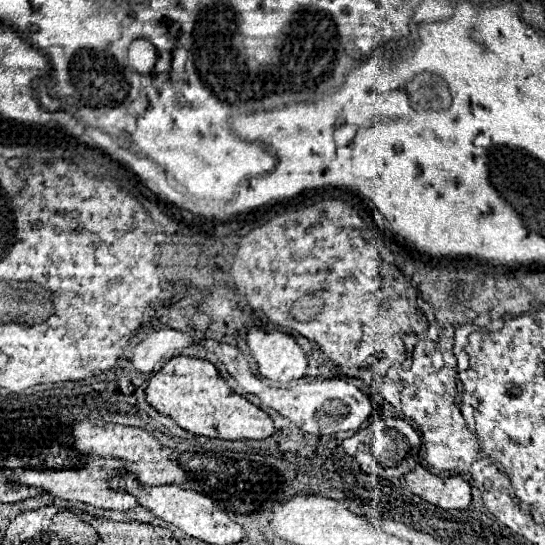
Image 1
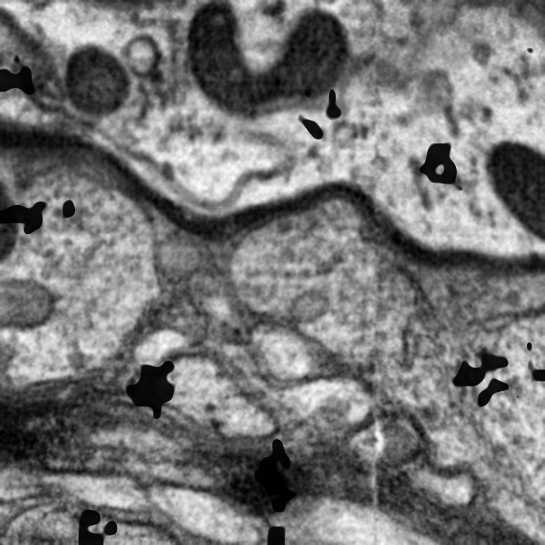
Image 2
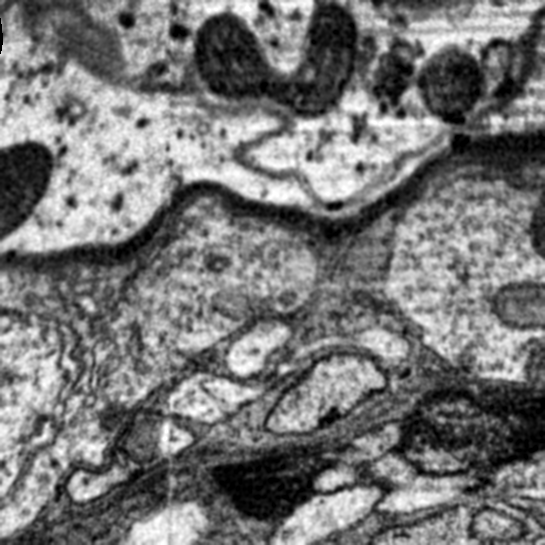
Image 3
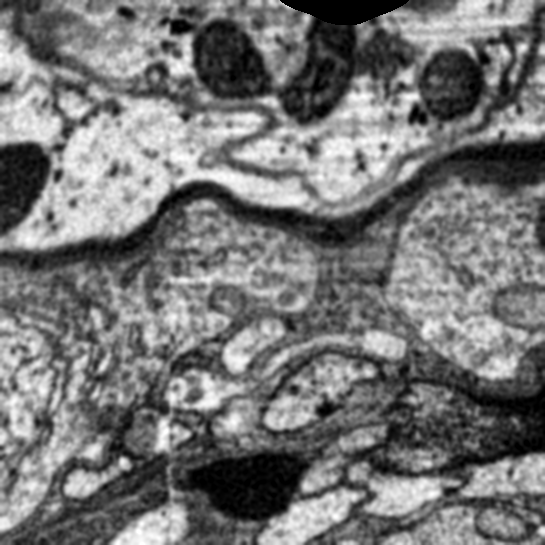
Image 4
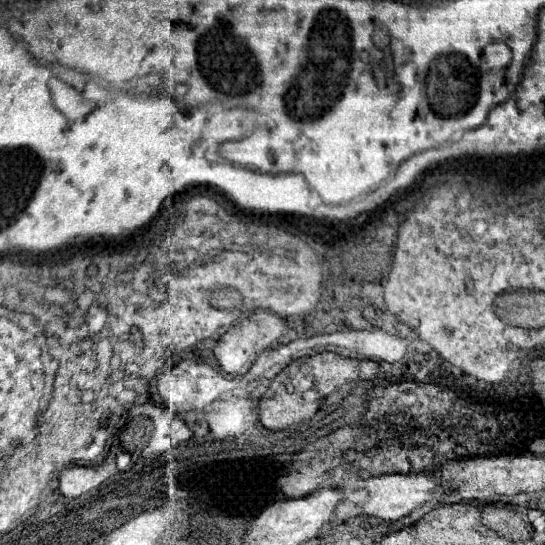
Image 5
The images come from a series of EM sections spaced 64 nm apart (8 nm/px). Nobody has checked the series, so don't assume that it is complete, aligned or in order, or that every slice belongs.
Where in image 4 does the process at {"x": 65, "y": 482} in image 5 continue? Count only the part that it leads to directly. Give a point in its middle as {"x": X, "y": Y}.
{"x": 80, "y": 483}

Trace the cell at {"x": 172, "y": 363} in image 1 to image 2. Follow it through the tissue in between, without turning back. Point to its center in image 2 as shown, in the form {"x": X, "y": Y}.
{"x": 198, "y": 386}

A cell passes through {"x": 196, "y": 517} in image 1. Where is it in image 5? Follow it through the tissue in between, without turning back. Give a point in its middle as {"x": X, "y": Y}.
{"x": 275, "y": 533}

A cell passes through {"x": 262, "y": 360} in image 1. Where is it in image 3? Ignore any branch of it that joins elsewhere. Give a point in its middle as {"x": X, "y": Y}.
{"x": 248, "y": 355}

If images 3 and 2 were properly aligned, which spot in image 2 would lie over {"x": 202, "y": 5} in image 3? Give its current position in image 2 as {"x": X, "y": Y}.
{"x": 342, "y": 5}

